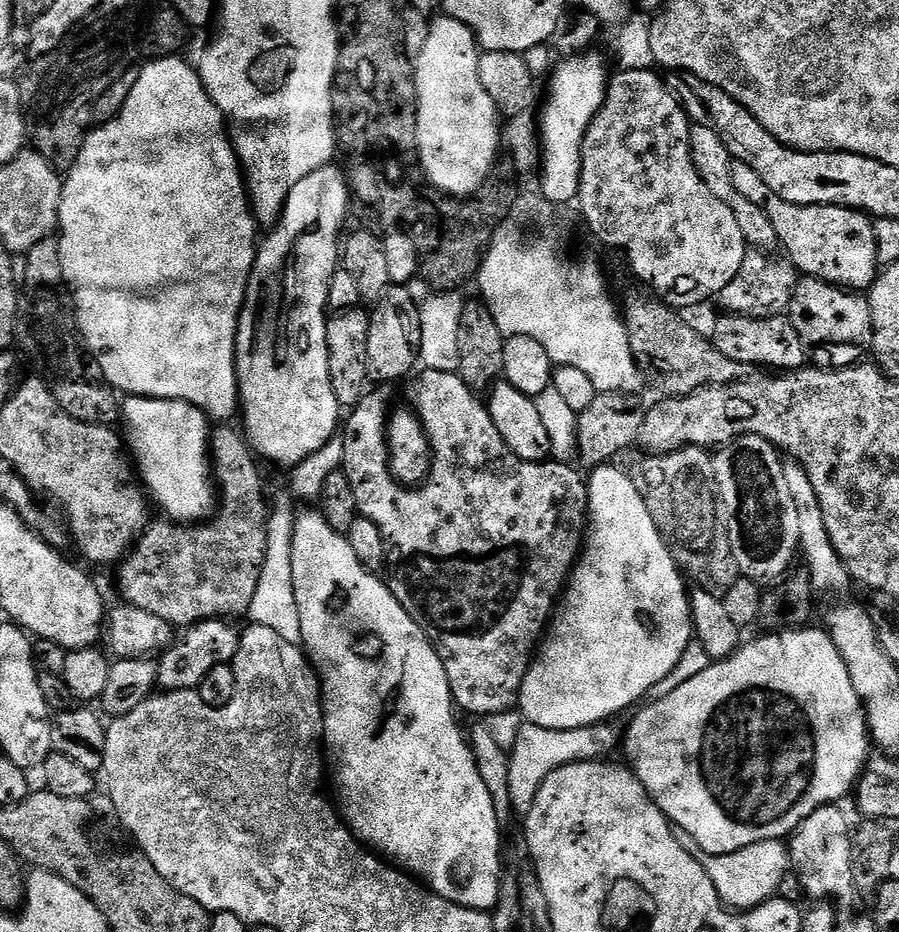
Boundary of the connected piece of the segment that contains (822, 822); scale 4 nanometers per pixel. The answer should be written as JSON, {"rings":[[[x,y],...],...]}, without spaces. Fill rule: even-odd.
{"rings":[[[836,806],[819,808],[797,826],[787,841],[790,868],[802,882],[805,897],[816,902],[837,902],[841,909],[848,908],[858,900],[852,869],[852,832],[848,820]]]}

